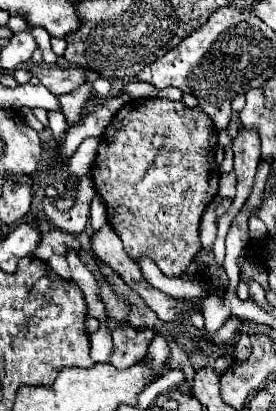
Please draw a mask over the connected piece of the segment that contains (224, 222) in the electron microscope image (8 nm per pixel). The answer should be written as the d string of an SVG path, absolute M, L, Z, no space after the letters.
M242 127L234 139L232 151L234 151L234 173L236 173L238 185L236 185L236 197L232 199L232 207L228 209L228 215L220 217L218 221L218 237L224 237L228 233L232 219L238 215L238 211L242 209L242 205L246 203L250 195L256 167L260 163L260 139L256 131Z

